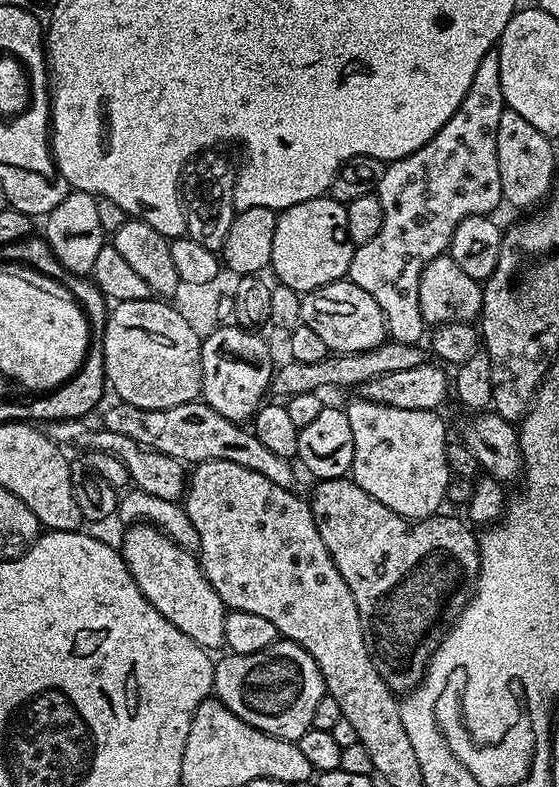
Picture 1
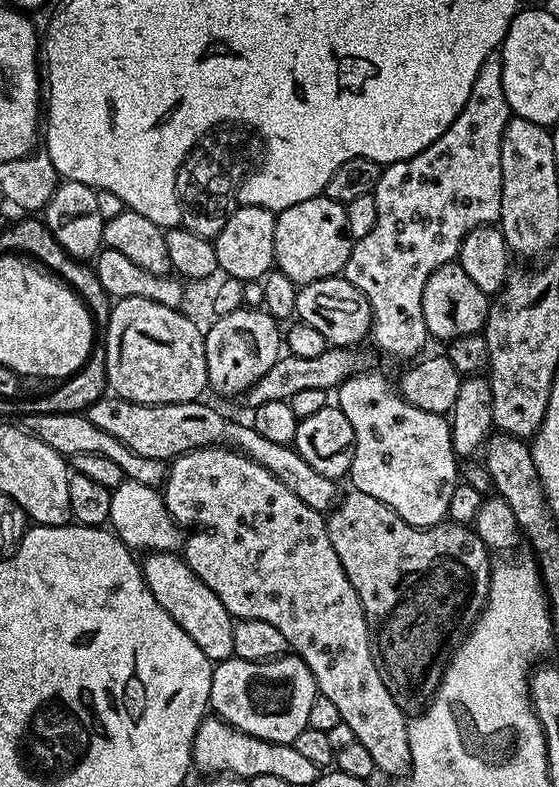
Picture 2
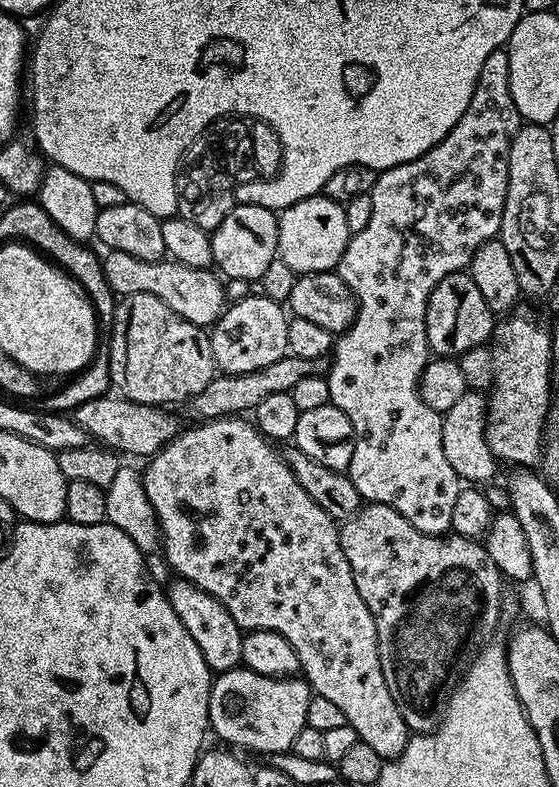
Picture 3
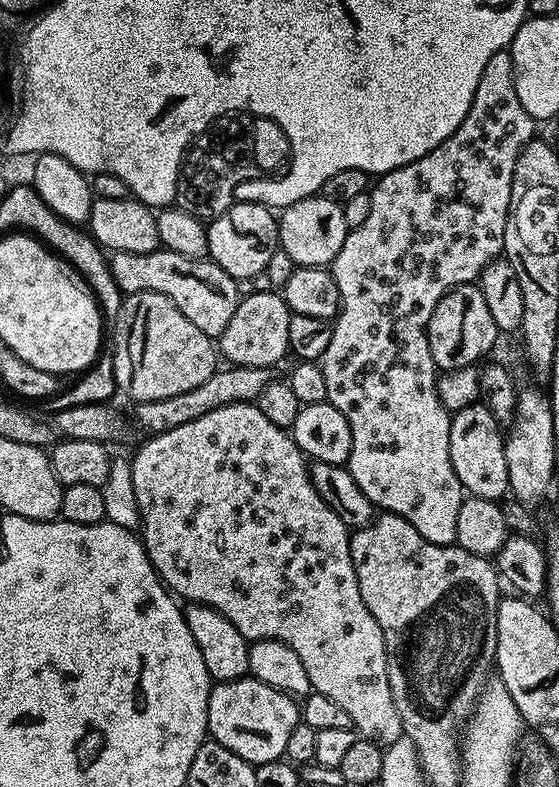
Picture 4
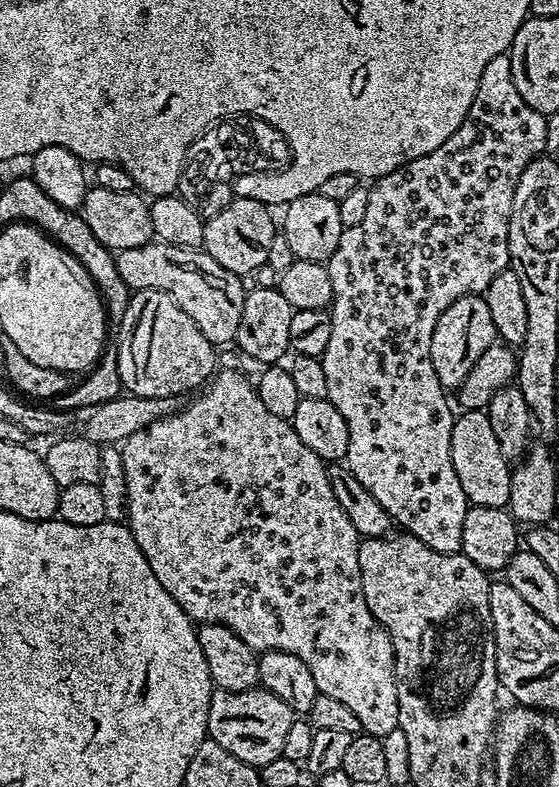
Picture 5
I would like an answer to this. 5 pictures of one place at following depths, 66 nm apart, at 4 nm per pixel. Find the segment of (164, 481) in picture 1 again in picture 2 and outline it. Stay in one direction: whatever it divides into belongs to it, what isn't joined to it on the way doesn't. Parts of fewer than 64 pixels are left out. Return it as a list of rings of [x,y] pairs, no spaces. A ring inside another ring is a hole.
[[[29,411],[28,417],[22,421],[22,427],[38,442],[46,442],[53,450],[58,450],[65,458],[71,458],[78,454],[102,454],[102,458],[111,458],[115,464],[122,466],[125,477],[134,482],[142,482],[142,486],[160,488],[163,485],[169,470],[169,465],[162,460],[154,458],[142,458],[142,454],[134,454],[126,442],[118,442],[118,438],[106,434],[106,430],[98,430],[94,422],[90,422],[87,414],[71,412],[62,414],[61,412],[37,412]]]

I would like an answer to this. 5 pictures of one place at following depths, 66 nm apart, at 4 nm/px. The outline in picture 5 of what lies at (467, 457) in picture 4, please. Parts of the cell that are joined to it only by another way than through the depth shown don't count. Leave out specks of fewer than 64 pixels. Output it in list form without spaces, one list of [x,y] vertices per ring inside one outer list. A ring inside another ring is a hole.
[[[464,410],[453,419],[450,458],[454,462],[454,474],[458,474],[458,482],[462,482],[462,490],[469,505],[507,508],[512,468],[510,461],[502,458],[502,450],[498,450],[498,438],[490,426],[487,411]]]

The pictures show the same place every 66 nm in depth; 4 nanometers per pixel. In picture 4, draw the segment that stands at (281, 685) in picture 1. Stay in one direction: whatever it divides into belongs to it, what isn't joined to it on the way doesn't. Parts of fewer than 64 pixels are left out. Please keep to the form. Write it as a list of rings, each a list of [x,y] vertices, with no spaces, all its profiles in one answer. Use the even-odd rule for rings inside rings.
[[[251,678],[225,680],[212,685],[208,703],[208,736],[245,762],[257,765],[284,756],[294,726],[301,723],[300,704],[282,690]]]

